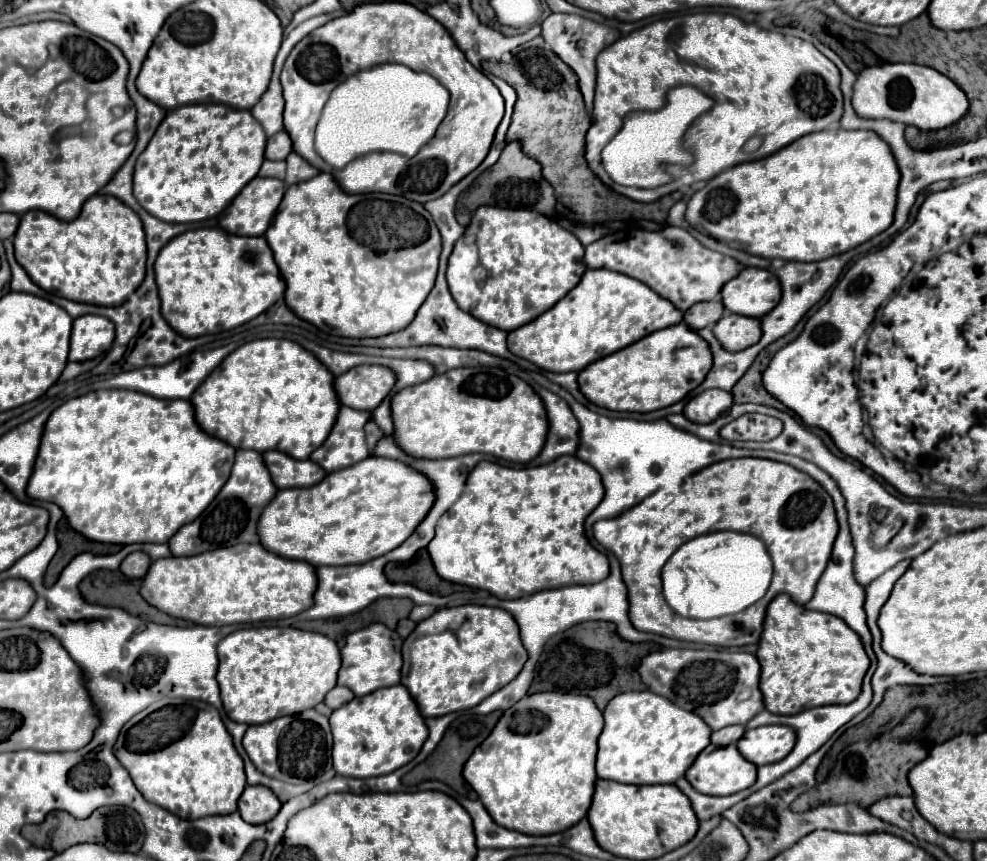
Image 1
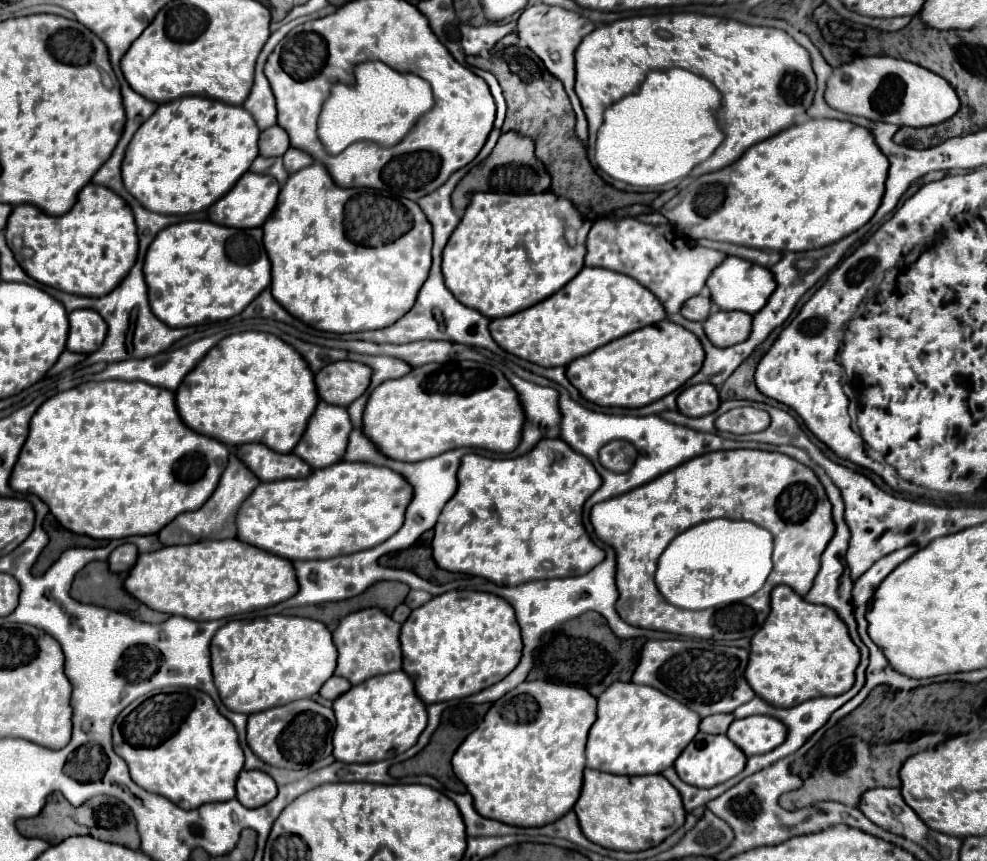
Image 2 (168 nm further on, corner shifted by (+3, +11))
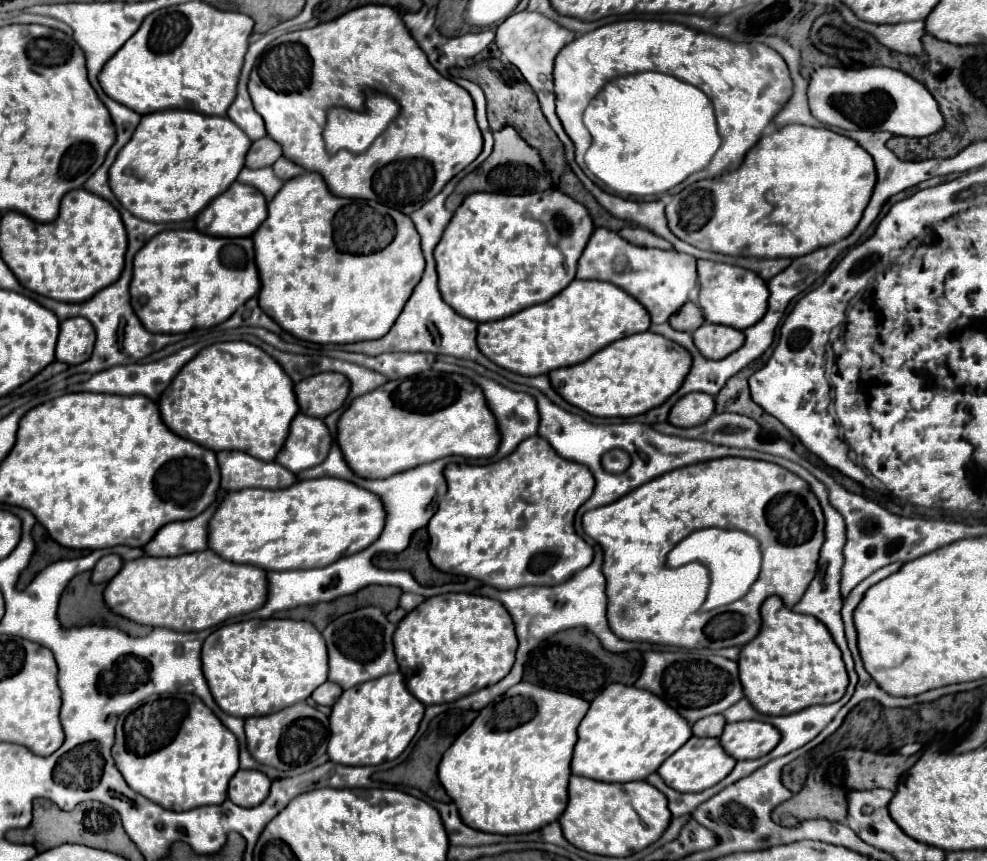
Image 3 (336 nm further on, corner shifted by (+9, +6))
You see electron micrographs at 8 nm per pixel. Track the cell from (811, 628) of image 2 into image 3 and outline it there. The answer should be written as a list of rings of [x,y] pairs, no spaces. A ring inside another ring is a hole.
[[[768,597],[760,609],[762,629],[742,647],[738,667],[746,699],[764,715],[790,715],[812,705],[842,699],[848,673],[828,629],[812,615],[794,613],[780,597]]]

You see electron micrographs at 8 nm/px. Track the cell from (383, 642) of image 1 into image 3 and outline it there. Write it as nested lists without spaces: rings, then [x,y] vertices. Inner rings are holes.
[[[362,607],[330,621],[322,631],[322,637],[328,645],[328,679],[338,683],[342,689],[350,689],[364,681],[396,673],[398,663],[392,647],[394,629],[396,625],[392,625],[386,619],[386,613],[378,607]]]

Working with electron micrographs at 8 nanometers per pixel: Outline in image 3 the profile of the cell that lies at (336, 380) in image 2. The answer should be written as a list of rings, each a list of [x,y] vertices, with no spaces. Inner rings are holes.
[[[318,373],[294,385],[300,413],[320,419],[342,407],[348,389],[350,381],[340,373]]]

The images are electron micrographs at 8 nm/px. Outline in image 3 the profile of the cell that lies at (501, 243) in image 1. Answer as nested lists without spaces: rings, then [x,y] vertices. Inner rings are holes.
[[[558,189],[530,195],[472,193],[456,209],[434,249],[442,299],[456,313],[476,323],[504,319],[526,307],[544,303],[572,283],[576,277],[578,257],[582,255],[592,233],[594,223],[588,209]]]

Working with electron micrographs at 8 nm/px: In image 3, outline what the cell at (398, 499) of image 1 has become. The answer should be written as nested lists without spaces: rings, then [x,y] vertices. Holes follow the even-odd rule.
[[[320,477],[298,481],[288,489],[240,489],[226,493],[210,519],[210,549],[232,563],[256,565],[264,571],[326,567],[332,561],[358,553],[372,545],[384,529],[384,507],[380,499],[348,481]]]

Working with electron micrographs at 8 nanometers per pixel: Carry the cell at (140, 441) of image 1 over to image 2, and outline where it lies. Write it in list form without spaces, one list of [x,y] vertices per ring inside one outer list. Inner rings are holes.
[[[84,382],[48,398],[32,418],[28,440],[10,476],[10,488],[40,496],[58,522],[92,538],[158,534],[178,514],[198,510],[216,490],[228,464],[228,446],[190,430],[178,410],[176,394],[146,382]]]

